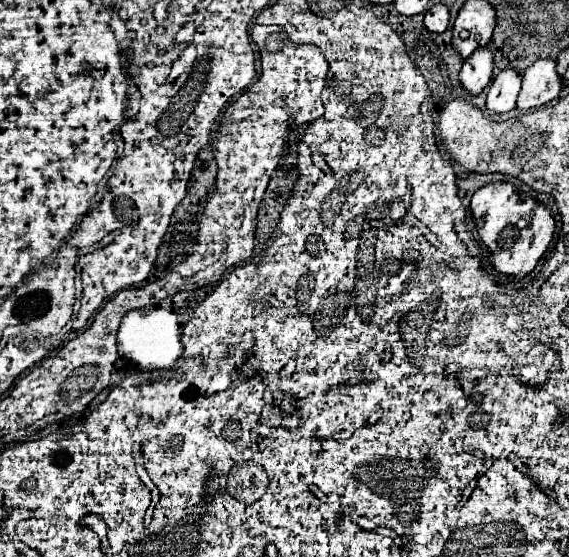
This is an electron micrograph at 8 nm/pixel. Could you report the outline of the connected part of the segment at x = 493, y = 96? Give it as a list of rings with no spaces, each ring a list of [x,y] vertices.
[[[511,65],[501,69],[489,85],[487,109],[495,111],[495,113],[511,111],[515,107],[519,89],[521,89],[521,73],[515,71],[515,67],[511,67]]]

